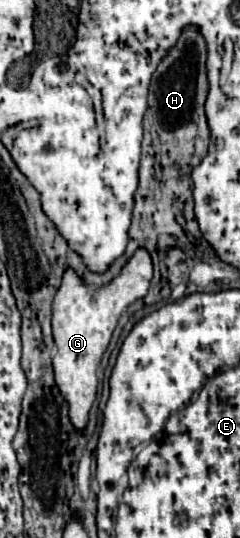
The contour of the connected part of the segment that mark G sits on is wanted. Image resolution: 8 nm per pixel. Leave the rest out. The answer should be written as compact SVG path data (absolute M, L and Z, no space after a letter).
M139 248L127 262L127 266L121 270L121 274L107 286L101 286L101 290L95 296L87 294L85 284L81 282L81 278L77 278L77 274L73 274L73 270L65 272L63 282L53 300L51 326L57 346L57 354L53 358L53 374L61 396L69 404L69 420L75 426L75 430L83 430L87 424L89 408L93 406L97 396L97 366L101 364L103 352L109 346L119 316L135 300L145 298L151 278L153 264L147 250L143 248Z

